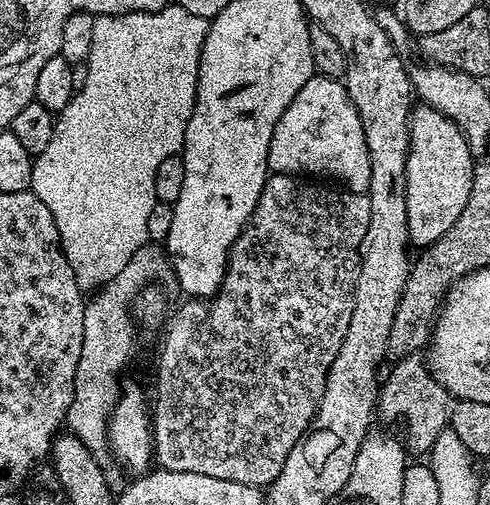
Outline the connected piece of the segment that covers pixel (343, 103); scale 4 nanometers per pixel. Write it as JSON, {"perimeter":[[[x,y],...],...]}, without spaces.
{"perimeter":[[[311,75],[308,83],[296,91],[296,99],[288,103],[284,115],[280,115],[276,123],[276,131],[272,131],[268,163],[271,174],[287,173],[290,177],[325,179],[351,193],[369,194],[372,167],[368,163],[364,127],[341,80]]]}

